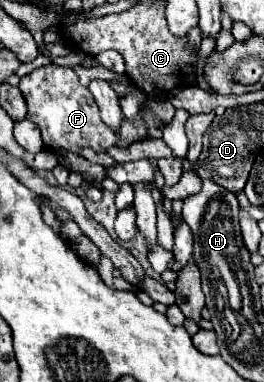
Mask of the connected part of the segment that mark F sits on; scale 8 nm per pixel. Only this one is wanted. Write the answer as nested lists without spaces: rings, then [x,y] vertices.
[[[47,64],[35,68],[31,74],[21,78],[17,88],[27,102],[27,118],[39,126],[43,144],[49,150],[69,150],[79,154],[79,148],[87,146],[95,152],[105,152],[111,146],[129,146],[145,138],[145,122],[141,114],[137,116],[137,120],[123,118],[121,134],[113,134],[113,130],[109,130],[99,118],[99,108],[93,94],[79,84],[77,74],[69,66]]]

